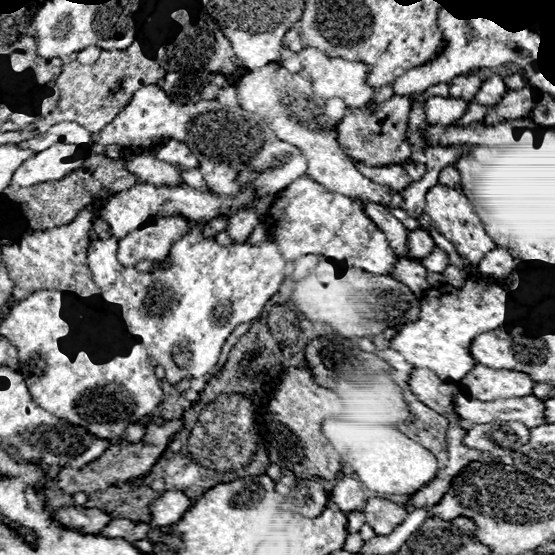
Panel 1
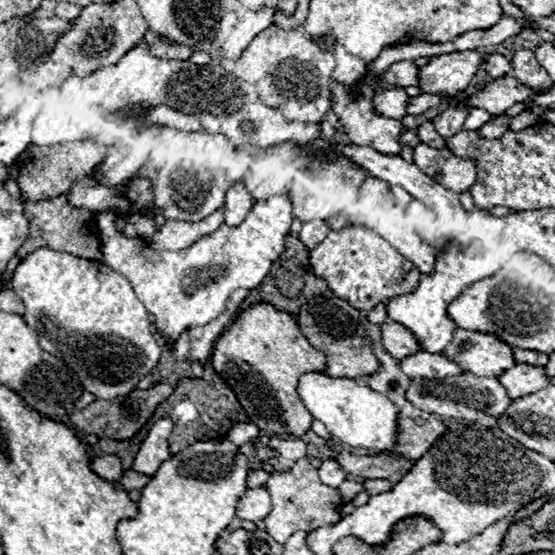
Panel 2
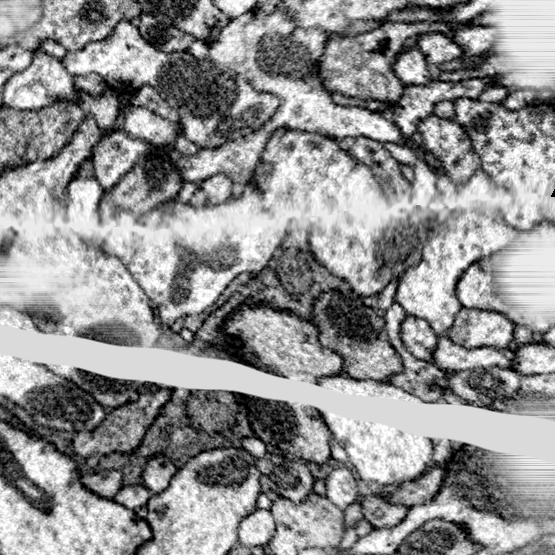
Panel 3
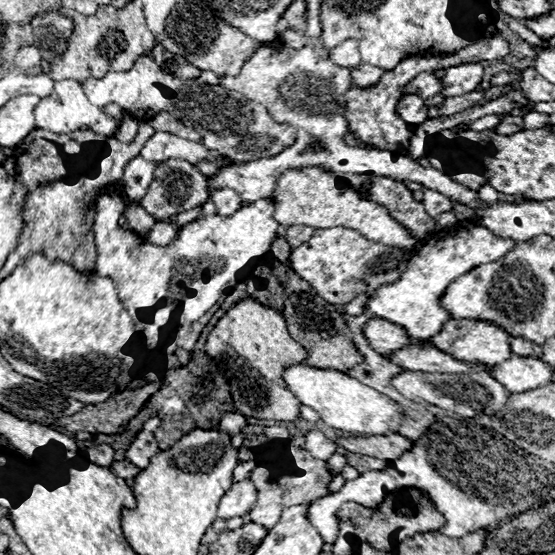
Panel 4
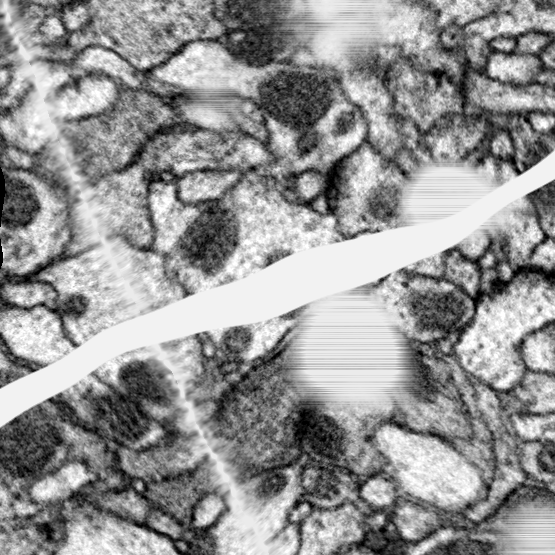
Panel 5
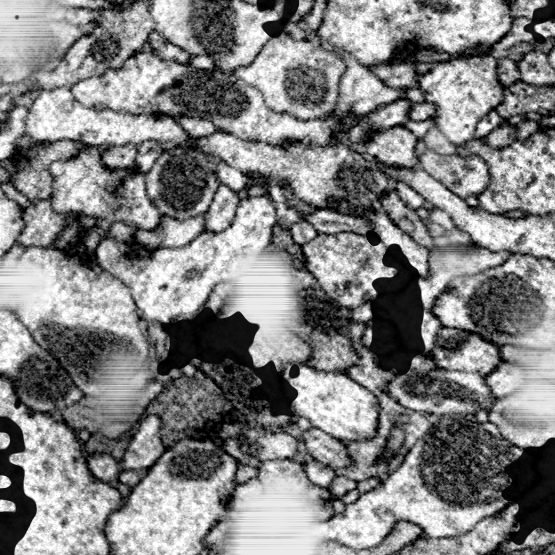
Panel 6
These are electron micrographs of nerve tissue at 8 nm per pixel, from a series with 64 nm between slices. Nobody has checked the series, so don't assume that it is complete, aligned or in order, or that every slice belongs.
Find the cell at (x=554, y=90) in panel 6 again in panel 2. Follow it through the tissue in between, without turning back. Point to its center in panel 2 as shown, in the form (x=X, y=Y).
(x=504, y=94)

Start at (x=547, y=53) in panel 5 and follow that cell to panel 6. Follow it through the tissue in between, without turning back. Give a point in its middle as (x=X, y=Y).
(x=508, y=70)

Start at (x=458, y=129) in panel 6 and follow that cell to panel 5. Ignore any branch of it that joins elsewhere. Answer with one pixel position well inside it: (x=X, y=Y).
(x=530, y=43)

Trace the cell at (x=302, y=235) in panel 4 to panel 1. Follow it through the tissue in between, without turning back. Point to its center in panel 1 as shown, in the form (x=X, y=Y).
(x=306, y=265)

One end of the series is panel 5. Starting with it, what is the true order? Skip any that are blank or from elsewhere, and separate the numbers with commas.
5, 1, 3, 4, 2, 6

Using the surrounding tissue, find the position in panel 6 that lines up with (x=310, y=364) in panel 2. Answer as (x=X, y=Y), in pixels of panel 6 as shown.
(x=301, y=360)

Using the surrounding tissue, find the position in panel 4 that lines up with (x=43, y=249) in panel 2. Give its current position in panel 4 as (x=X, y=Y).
(x=35, y=258)

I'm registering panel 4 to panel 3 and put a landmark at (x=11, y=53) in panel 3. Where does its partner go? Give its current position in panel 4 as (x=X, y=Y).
(x=36, y=80)

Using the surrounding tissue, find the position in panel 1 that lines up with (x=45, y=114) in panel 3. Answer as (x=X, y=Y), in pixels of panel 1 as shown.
(x=59, y=187)

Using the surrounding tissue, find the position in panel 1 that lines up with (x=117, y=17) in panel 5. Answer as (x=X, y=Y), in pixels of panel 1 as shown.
(x=80, y=90)

